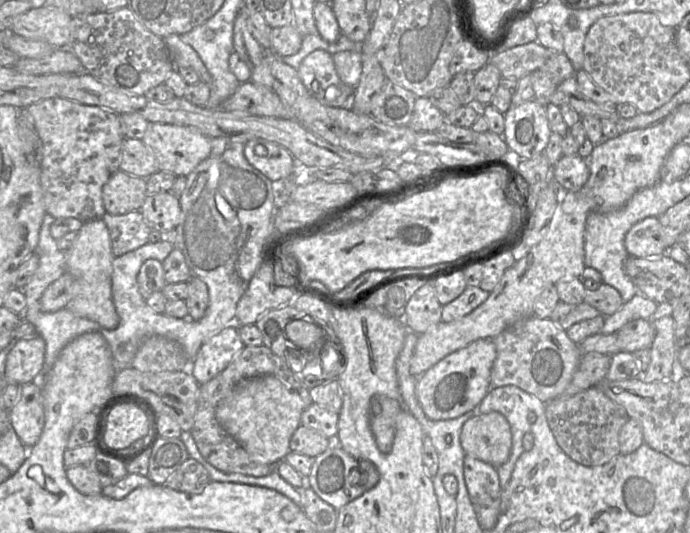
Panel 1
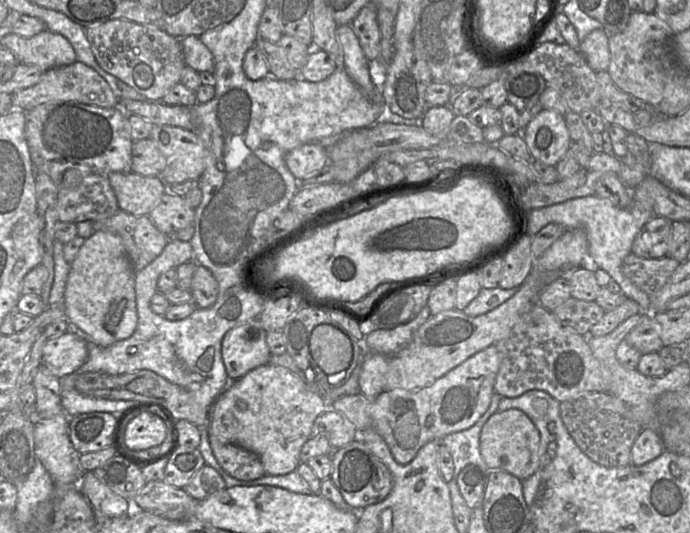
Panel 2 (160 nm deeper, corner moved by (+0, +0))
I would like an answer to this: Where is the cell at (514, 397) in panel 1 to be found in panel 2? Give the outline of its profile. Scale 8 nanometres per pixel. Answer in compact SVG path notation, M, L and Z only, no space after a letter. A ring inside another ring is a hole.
M530 390L519 397L503 397L499 402L497 411L520 409L533 421L540 432L540 455L544 465L551 459L551 456L545 453L547 445L555 441L555 436L549 430L548 424L552 421L563 423L559 406L560 402L547 392Z

